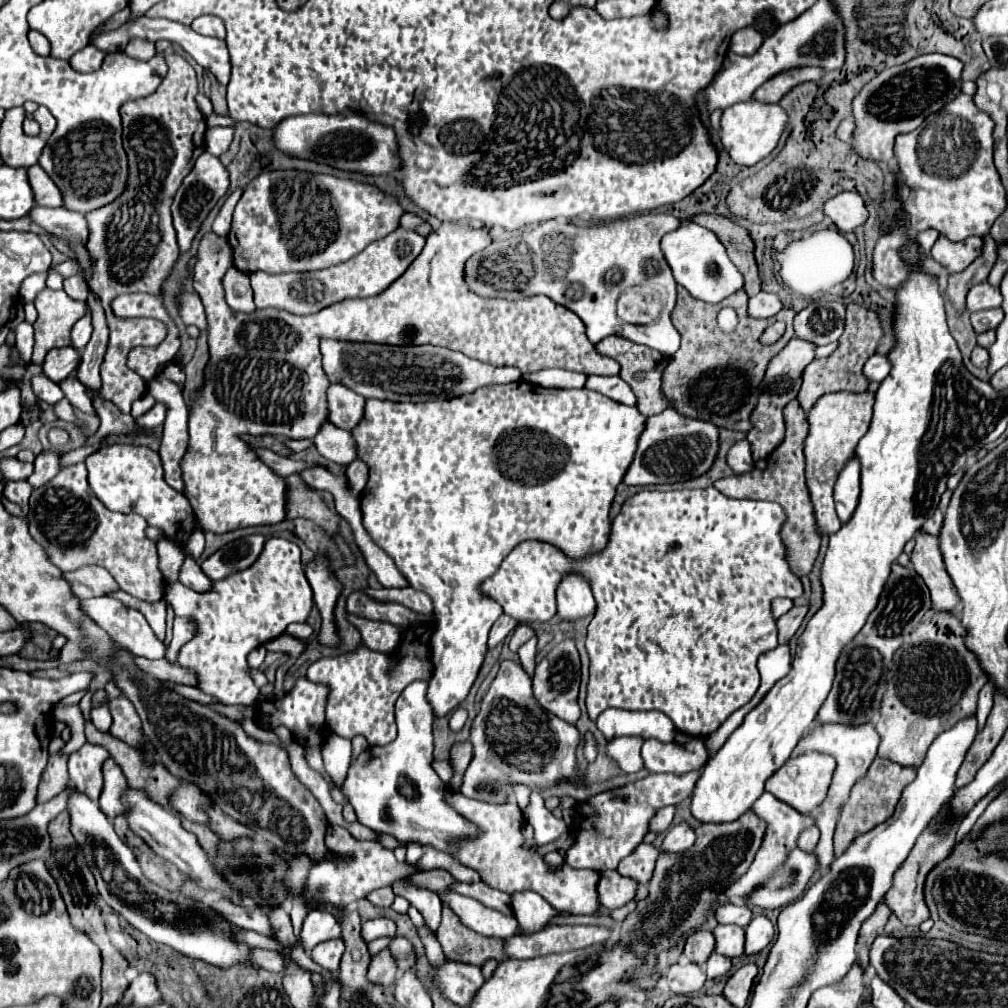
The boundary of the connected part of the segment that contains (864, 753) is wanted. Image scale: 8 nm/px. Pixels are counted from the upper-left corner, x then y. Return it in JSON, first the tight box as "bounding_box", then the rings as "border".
{"bounding_box":[799,724,879,868],"border":[[[827,724],[827,726],[815,726],[811,734],[807,734],[801,742],[799,742],[799,750],[819,750],[821,754],[831,754],[837,760],[837,770],[827,794],[827,800],[821,804],[819,808],[819,816],[817,816],[817,826],[821,828],[821,840],[815,848],[815,856],[819,862],[819,868],[827,868],[833,860],[835,860],[835,852],[833,852],[833,830],[835,830],[835,822],[839,816],[839,810],[843,806],[843,802],[847,800],[847,794],[851,792],[851,786],[863,778],[863,774],[867,772],[867,766],[871,766],[873,758],[877,756],[877,746],[879,746],[879,734],[875,730],[873,724],[863,724],[863,726],[839,726],[839,724]]]}

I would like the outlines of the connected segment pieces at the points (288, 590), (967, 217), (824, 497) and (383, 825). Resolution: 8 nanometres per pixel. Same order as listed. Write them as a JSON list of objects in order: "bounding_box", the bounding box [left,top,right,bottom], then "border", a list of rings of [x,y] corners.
[{"bounding_box":[165,538,314,706],"border":[[[269,538],[267,546],[263,548],[263,556],[259,556],[259,560],[251,568],[247,568],[239,574],[233,574],[231,578],[215,582],[211,592],[199,594],[191,588],[183,586],[181,582],[175,582],[175,584],[167,584],[165,600],[167,600],[167,604],[173,606],[177,616],[189,614],[195,618],[195,624],[197,624],[197,636],[179,650],[177,662],[181,666],[197,670],[199,688],[205,694],[219,698],[223,704],[243,704],[243,706],[259,704],[259,700],[261,700],[259,688],[255,686],[255,682],[249,674],[251,668],[247,664],[247,654],[253,648],[283,634],[291,622],[305,622],[314,604],[312,588],[305,578],[305,570],[301,564],[301,550],[297,544],[293,544],[285,538]]]},{"bounding_box":[895,94,1005,242],"border":[[[959,94],[941,112],[931,114],[919,128],[895,142],[895,158],[909,186],[903,208],[909,212],[911,230],[937,230],[951,242],[983,236],[1005,210],[1005,188],[993,164],[995,122],[979,110],[971,96]]]},{"bounding_box":[805,392,875,534],"border":[[[835,392],[825,394],[817,400],[817,404],[809,412],[809,436],[805,442],[805,458],[807,458],[807,486],[811,492],[811,500],[815,506],[815,516],[821,528],[821,534],[833,534],[839,530],[841,522],[835,512],[833,502],[833,486],[841,472],[841,468],[855,458],[855,446],[867,432],[873,414],[875,392]]]},{"bounding_box":[341,680,479,852],"border":[[[415,680],[401,692],[395,704],[399,728],[397,738],[387,746],[367,748],[349,768],[341,792],[349,798],[359,822],[367,828],[391,834],[403,844],[419,842],[421,846],[429,844],[441,852],[447,852],[453,842],[475,838],[479,828],[445,802],[445,784],[431,768],[433,708],[427,700],[427,686],[429,680]]]}]

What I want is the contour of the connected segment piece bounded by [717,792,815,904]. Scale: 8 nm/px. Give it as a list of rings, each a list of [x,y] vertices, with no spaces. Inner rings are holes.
[[[765,792],[765,794],[755,802],[755,806],[753,806],[751,810],[753,810],[755,814],[759,814],[759,818],[763,818],[763,820],[767,822],[767,834],[765,834],[763,846],[761,846],[761,850],[757,852],[751,868],[739,878],[739,882],[727,886],[725,894],[719,896],[717,904],[735,902],[735,900],[739,900],[739,898],[745,898],[745,896],[749,894],[749,890],[755,890],[755,886],[759,886],[759,882],[765,882],[765,880],[773,874],[775,866],[781,866],[781,862],[785,862],[787,852],[797,846],[797,836],[801,834],[801,830],[805,830],[807,826],[813,826],[813,824],[815,824],[815,820],[813,820],[811,816],[799,814],[795,808],[791,808],[791,806],[787,806],[785,802],[777,800],[777,798],[775,798],[773,794],[769,794],[769,792]]]

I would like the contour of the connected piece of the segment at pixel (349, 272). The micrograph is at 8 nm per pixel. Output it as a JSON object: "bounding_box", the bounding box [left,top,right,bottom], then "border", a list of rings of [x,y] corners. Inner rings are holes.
{"bounding_box":[251,228,425,314],"border":[[[397,228],[389,236],[375,240],[361,254],[353,256],[347,262],[319,270],[319,272],[289,272],[289,274],[251,274],[251,286],[255,292],[257,308],[283,308],[293,314],[315,314],[325,306],[341,302],[345,298],[367,298],[389,288],[419,256],[423,250],[425,238],[413,230]]]}

